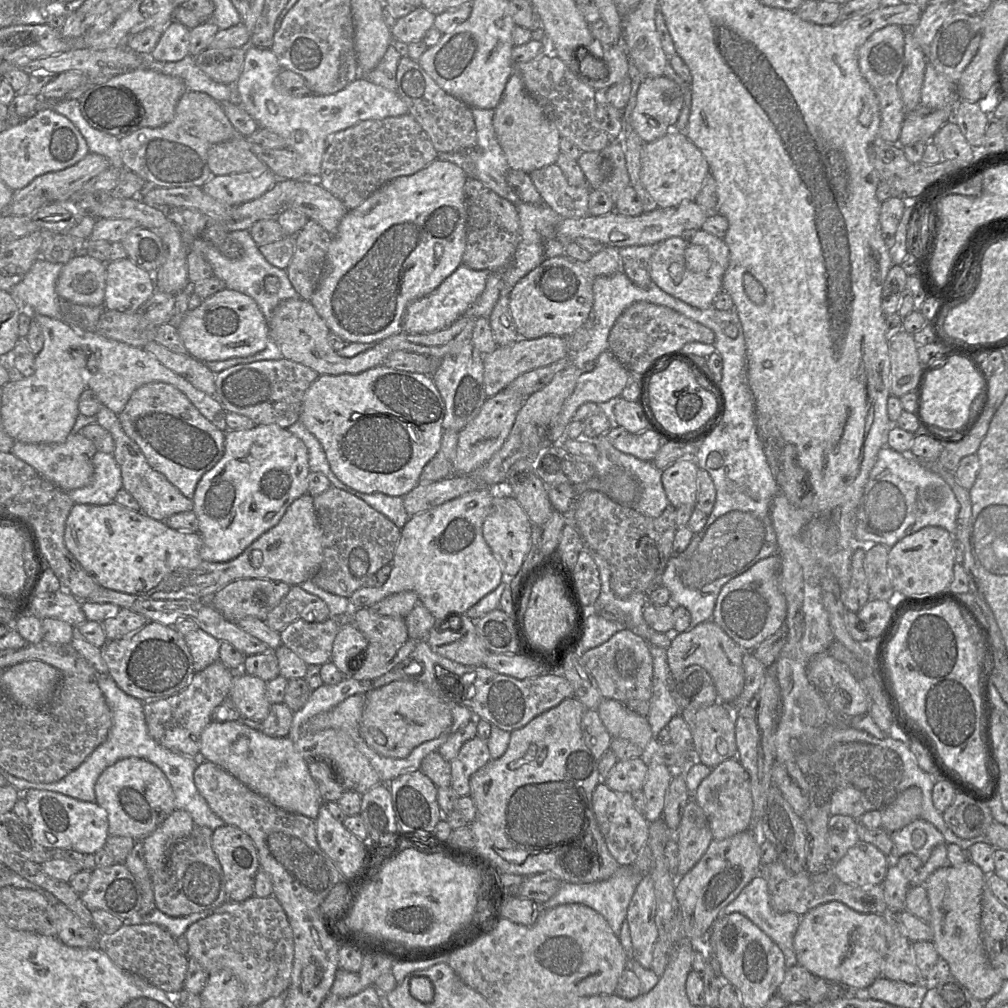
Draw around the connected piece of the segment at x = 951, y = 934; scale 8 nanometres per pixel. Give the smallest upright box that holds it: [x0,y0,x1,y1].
[924,860,1004,1002]

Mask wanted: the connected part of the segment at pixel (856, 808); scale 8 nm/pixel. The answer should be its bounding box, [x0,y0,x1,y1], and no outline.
[830,787,874,819]

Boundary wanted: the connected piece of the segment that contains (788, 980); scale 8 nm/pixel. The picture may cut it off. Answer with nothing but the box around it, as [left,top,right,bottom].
[775,966,818,1004]

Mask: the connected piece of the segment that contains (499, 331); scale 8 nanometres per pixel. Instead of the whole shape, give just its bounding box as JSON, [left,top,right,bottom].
[488,294,519,346]

